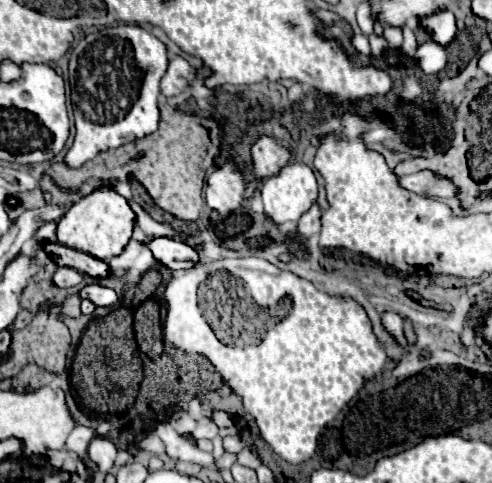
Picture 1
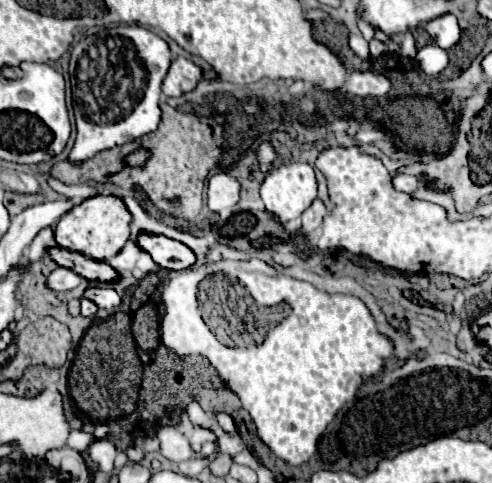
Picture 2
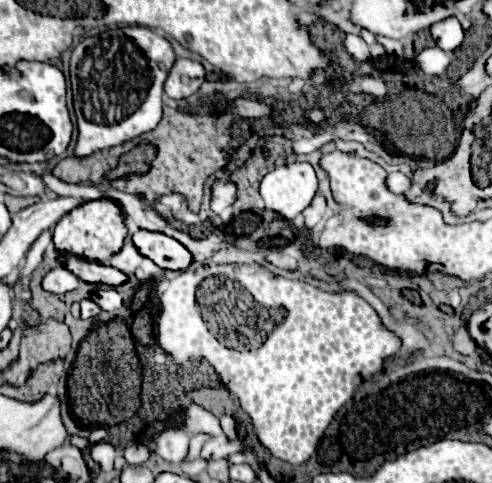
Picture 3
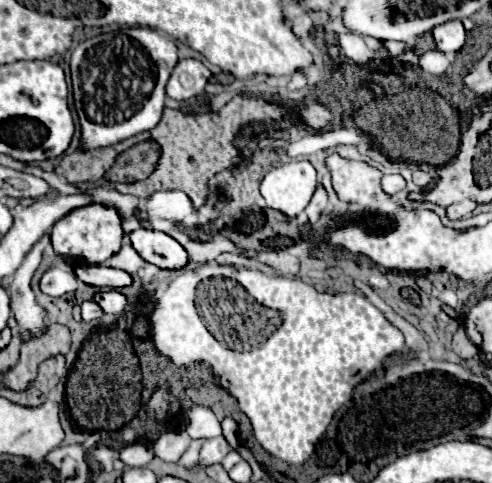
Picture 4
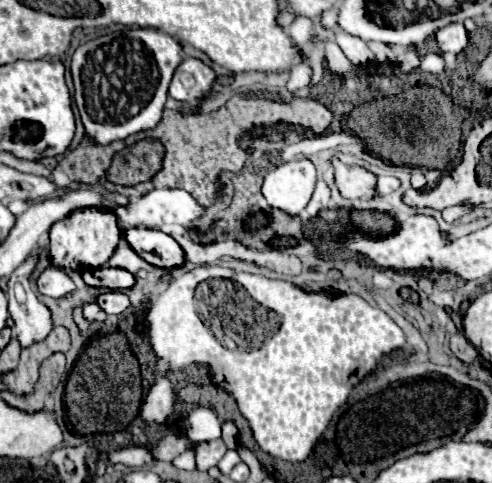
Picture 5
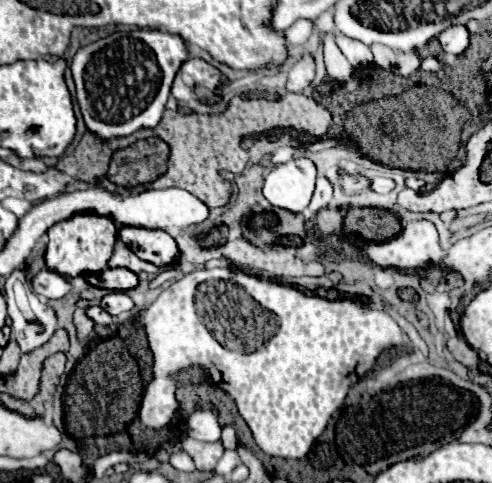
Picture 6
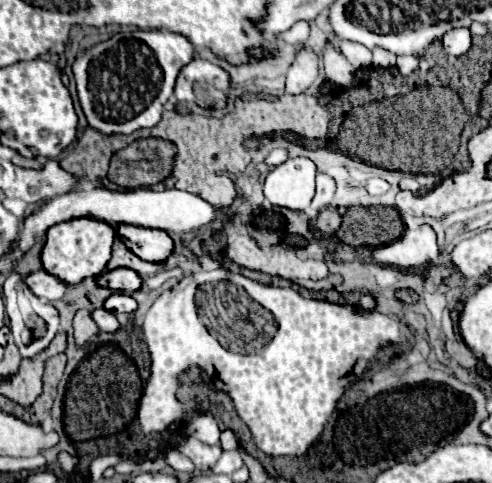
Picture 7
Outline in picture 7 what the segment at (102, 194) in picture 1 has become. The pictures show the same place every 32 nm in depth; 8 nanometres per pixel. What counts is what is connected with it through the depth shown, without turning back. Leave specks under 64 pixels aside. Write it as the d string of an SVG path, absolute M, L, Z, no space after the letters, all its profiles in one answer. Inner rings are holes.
M72 218L68 222L54 224L48 230L48 240L42 250L44 270L52 272L66 284L76 284L84 278L98 276L106 270L114 238L116 238L114 226L96 218Z

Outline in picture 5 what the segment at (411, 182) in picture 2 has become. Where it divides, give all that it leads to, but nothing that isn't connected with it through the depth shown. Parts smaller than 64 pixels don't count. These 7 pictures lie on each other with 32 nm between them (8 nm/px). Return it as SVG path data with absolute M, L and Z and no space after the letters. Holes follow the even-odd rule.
M380 176L378 180L378 190L382 194L390 194L390 192L396 192L400 188L400 180L394 178L394 176Z

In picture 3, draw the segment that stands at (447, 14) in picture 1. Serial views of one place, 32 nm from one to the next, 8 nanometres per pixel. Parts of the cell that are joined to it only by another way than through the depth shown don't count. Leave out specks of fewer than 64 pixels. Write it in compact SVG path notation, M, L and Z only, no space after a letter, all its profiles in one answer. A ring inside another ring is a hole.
M454 16L432 24L430 26L430 34L436 40L436 46L446 50L446 52L456 50L462 44L462 40L464 40L464 30L462 30L460 22Z

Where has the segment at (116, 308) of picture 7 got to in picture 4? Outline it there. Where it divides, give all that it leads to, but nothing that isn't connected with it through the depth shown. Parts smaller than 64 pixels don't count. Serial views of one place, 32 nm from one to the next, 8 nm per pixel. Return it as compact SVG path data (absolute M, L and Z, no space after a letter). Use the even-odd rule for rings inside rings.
M108 290L108 292L96 292L94 302L108 314L118 314L126 308L126 298L118 290Z

